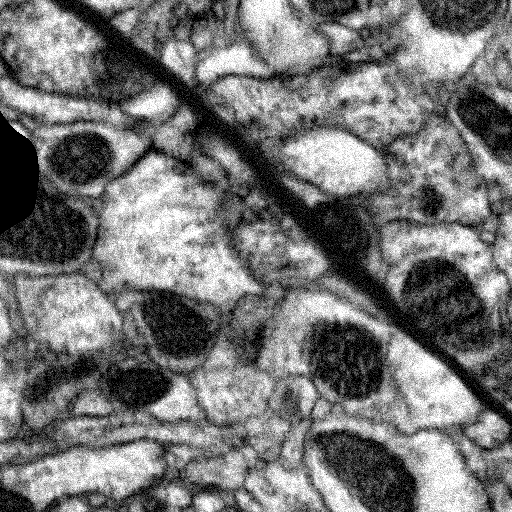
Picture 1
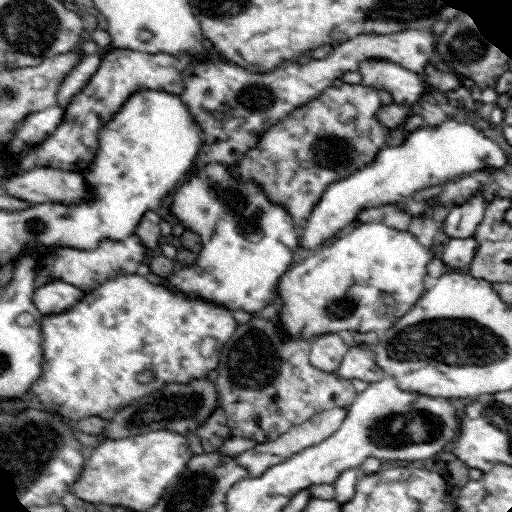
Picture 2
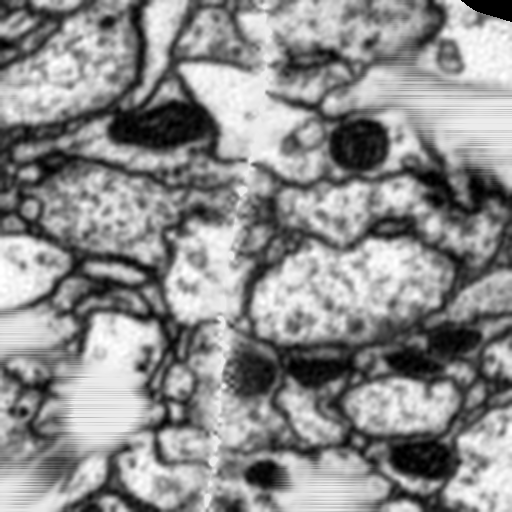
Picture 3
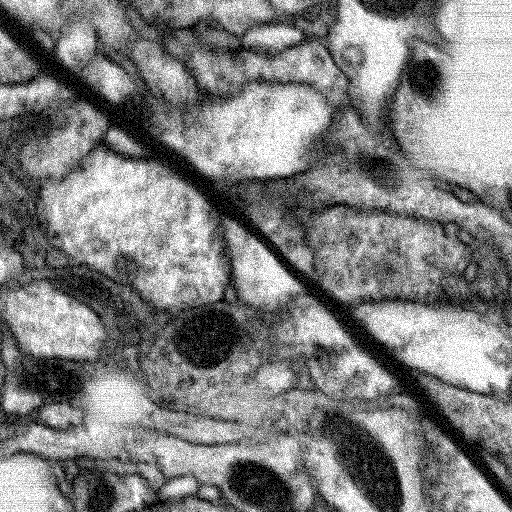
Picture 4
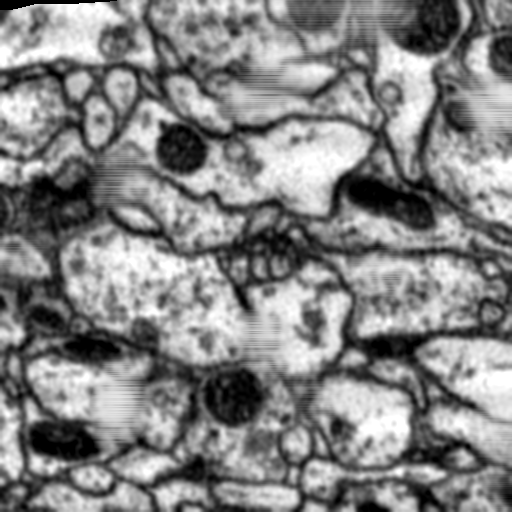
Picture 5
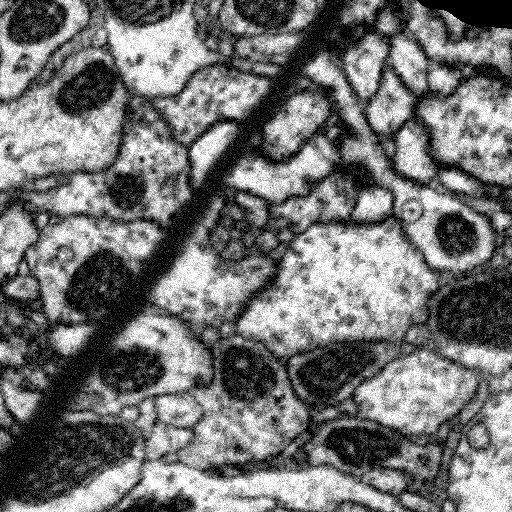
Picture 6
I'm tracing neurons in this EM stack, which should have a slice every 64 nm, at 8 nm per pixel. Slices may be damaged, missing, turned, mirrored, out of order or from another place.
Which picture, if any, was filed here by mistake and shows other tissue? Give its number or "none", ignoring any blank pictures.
none

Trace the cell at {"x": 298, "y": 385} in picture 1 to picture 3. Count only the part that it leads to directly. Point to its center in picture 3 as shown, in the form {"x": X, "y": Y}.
{"x": 178, "y": 385}

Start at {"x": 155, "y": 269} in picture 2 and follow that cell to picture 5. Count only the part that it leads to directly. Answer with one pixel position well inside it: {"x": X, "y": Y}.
{"x": 240, "y": 266}

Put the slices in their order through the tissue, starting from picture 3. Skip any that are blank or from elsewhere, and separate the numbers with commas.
3, 5, 4, 2, 6, 1

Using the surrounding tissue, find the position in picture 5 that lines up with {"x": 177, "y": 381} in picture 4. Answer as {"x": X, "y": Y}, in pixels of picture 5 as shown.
{"x": 204, "y": 440}

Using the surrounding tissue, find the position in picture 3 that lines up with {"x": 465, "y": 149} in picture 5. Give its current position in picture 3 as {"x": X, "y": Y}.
{"x": 88, "y": 59}

